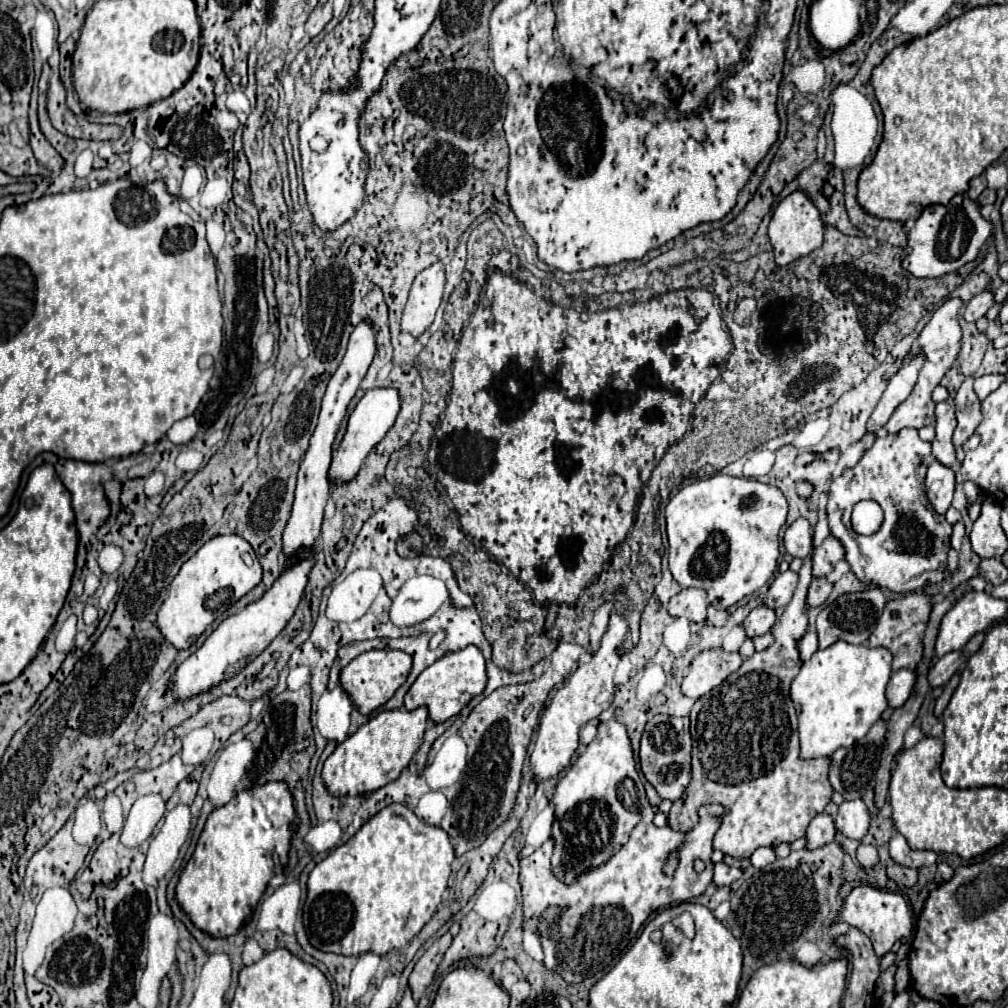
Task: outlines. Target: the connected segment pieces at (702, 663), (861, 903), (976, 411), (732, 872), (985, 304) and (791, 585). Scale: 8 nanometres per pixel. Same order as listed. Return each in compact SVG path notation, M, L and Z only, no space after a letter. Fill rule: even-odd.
M702 651L694 657L688 675L682 681L682 693L690 699L700 699L714 687L718 687L728 675L742 665L740 653L726 651Z
M868 885L852 889L852 893L842 903L838 921L860 929L872 941L878 957L886 955L900 937L908 937L912 933L912 913L906 899L900 893L886 893Z
M966 377L966 381L960 385L960 389L956 391L954 397L954 405L956 405L956 417L958 417L958 427L954 431L954 447L960 449L968 437L976 431L976 425L982 419L980 413L980 401L976 397L976 393L972 391L972 383L976 377Z
M716 863L714 867L714 885L722 887L722 885L730 885L734 881L738 881L742 877L742 871L736 867L728 867L726 863Z
M982 291L976 297L972 297L964 307L964 319L970 323L976 323L980 317L986 315L986 311L994 305L994 295L990 291Z
M786 571L786 573L780 573L770 589L768 589L768 595L766 595L766 605L772 607L772 609L780 609L780 607L786 607L794 595L794 589L796 589L796 583L798 583L798 573L794 571Z

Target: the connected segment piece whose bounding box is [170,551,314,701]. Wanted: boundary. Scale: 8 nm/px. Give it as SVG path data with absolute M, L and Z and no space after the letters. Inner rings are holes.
M302 551L300 559L304 559L292 569L282 571L282 575L276 579L270 591L264 593L262 599L250 603L240 613L222 621L218 629L204 641L204 645L176 669L170 681L170 697L174 701L188 701L200 693L208 693L208 689L220 685L222 681L228 681L228 677L236 677L236 673L240 673L244 665L254 661L272 643L272 639L284 629L300 603L300 597L308 583L308 573L314 565L312 555L312 551Z

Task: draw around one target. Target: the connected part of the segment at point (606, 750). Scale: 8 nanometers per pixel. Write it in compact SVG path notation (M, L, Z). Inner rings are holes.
M616 719L600 723L596 739L556 785L552 803L556 805L552 871L562 883L572 883L590 867L606 863L628 841L642 809L648 805L626 725Z

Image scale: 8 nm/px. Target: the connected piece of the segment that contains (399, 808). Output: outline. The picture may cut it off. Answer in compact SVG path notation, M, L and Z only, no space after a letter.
M388 805L348 843L330 851L330 855L312 869L308 877L308 897L304 903L304 927L310 945L326 953L346 957L358 957L362 953L376 953L384 957L392 949L406 947L436 913L446 891L452 861L454 849L440 827L426 825L406 805Z

